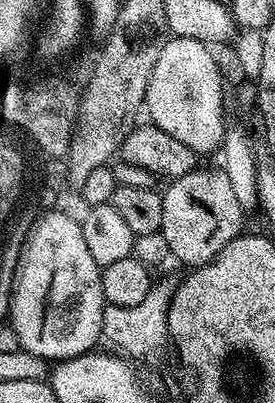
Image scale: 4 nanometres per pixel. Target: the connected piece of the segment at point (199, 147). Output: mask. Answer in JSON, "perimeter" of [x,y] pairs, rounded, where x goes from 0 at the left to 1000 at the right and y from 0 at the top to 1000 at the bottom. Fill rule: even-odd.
{"perimeter":[[[691,92],[611,94],[600,112],[585,112],[575,141],[553,154],[556,171],[535,208],[527,236],[527,275],[542,280],[545,303],[578,313],[615,335],[636,337],[658,355],[691,365],[720,385],[782,377],[807,362],[825,323],[818,305],[818,266],[811,261],[811,216],[818,201],[771,141],[756,109]]]}

